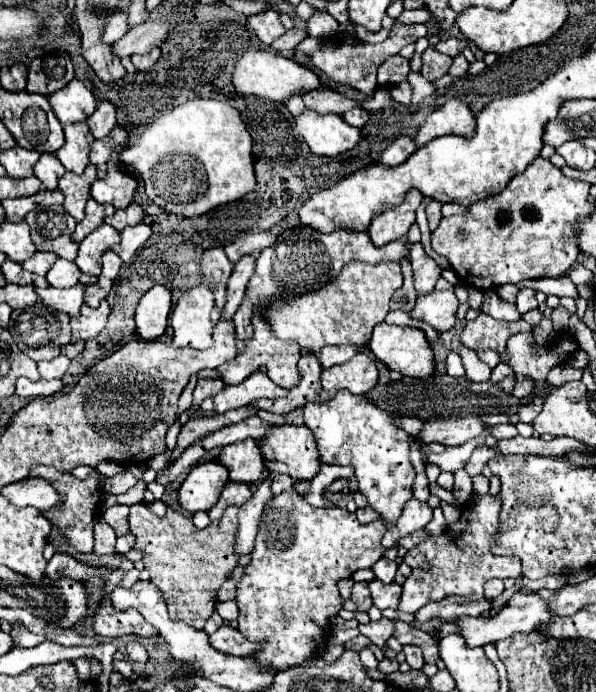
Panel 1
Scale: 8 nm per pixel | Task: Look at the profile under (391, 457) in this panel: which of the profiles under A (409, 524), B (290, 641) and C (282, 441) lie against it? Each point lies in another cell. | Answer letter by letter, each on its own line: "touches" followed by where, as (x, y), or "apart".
A: touches (400, 514)
B: touches (383, 523)
C: touches (315, 442)

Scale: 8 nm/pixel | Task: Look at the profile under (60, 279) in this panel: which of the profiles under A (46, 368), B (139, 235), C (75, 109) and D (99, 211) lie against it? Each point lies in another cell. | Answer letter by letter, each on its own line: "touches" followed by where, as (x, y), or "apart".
A: apart
B: apart
C: apart
D: apart

